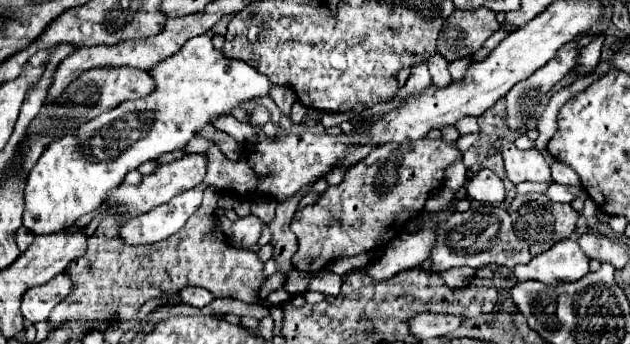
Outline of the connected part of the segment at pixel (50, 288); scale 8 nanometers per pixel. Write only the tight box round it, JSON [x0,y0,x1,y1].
[21,273,71,323]

